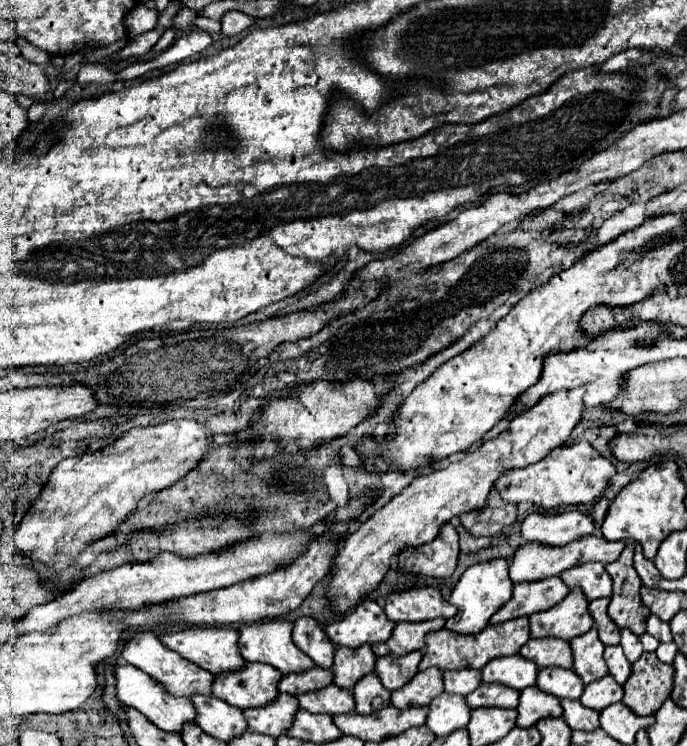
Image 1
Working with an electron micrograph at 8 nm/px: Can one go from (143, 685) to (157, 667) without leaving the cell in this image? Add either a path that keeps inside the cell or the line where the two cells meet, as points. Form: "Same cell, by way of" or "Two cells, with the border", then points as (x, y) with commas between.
Two cells, with the border (127, 664), (141, 669), (145, 674), (149, 674), (152, 679), (155, 679), (164, 686), (167, 694), (174, 697), (191, 698)

